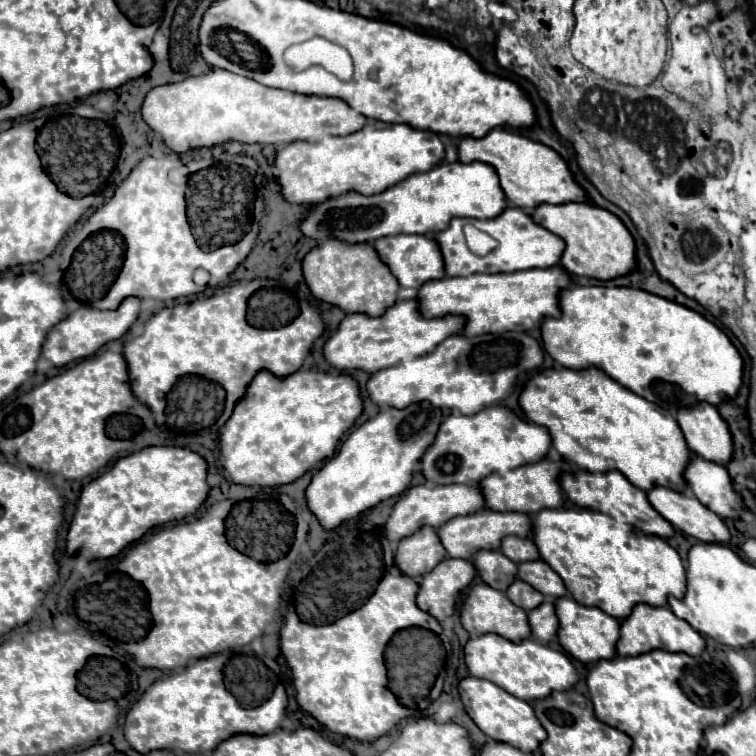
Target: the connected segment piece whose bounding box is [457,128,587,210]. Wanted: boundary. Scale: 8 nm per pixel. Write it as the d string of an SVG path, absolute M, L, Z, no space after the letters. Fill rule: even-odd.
M503 128L491 130L483 138L463 136L457 148L459 162L485 162L495 168L499 174L501 188L505 196L523 210L531 210L543 202L547 204L563 204L563 202L585 202L585 192L575 184L565 160L549 146L541 142L533 142L521 134L507 132Z

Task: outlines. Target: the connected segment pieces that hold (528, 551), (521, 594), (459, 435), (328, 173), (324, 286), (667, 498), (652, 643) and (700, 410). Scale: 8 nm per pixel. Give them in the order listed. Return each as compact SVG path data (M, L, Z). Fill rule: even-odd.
M507 536L501 544L501 552L513 560L513 562L527 562L527 560L539 560L539 552L531 538L519 538L519 536Z
M515 580L515 582L507 588L507 598L509 598L515 606L523 608L525 612L537 608L537 606L545 600L545 596L543 596L541 592L537 592L535 588L531 588L531 586L529 586L527 582L523 582L523 580Z
M489 406L475 416L449 414L421 458L421 474L433 484L477 484L493 472L507 472L543 460L549 446L551 438L543 426L523 420L503 406Z
M373 122L365 124L359 132L353 132L349 136L329 136L323 142L291 142L277 148L275 154L275 166L277 166L277 184L281 186L281 196L291 204L317 204L331 196L345 194L349 190L355 190L359 194L379 194L387 190L389 186L395 186L399 180L405 180L411 174L427 172L431 170L441 158L445 156L445 148L435 132L429 130L417 130L407 124L385 124L385 122Z
M325 240L323 246L313 248L303 258L303 276L311 290L311 294L327 304L333 304L341 308L347 314L365 314L365 316L381 316L387 308L391 308L397 302L399 284L395 276L391 276L389 268L379 260L375 248L371 244L347 244L341 240Z
M655 486L647 492L647 500L671 526L701 542L729 540L729 530L723 520L715 512L705 508L699 500L683 492Z
M637 604L633 612L621 622L621 638L617 642L617 654L619 656L639 656L639 654L645 654L657 648L667 650L667 652L685 652L689 656L699 656L705 648L705 640L685 620L677 618L667 606Z
M699 402L697 406L681 408L677 412L677 422L693 454L717 464L727 464L727 460L731 460L731 434L713 404Z

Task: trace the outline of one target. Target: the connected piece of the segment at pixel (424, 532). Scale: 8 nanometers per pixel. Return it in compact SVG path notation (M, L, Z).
M423 526L419 532L403 538L393 554L395 566L399 566L399 570L409 578L419 578L431 572L443 558L445 548L429 526Z

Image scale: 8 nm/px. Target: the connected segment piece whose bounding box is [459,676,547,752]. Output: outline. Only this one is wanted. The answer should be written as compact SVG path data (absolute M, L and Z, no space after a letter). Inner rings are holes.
M467 676L459 682L459 694L461 694L461 702L463 702L467 714L471 716L471 720L489 738L499 740L499 742L507 742L523 752L535 752L539 748L539 744L547 738L543 726L539 724L539 720L533 714L533 708L525 700L511 696L509 692L505 692L497 684L483 680L483 678Z

